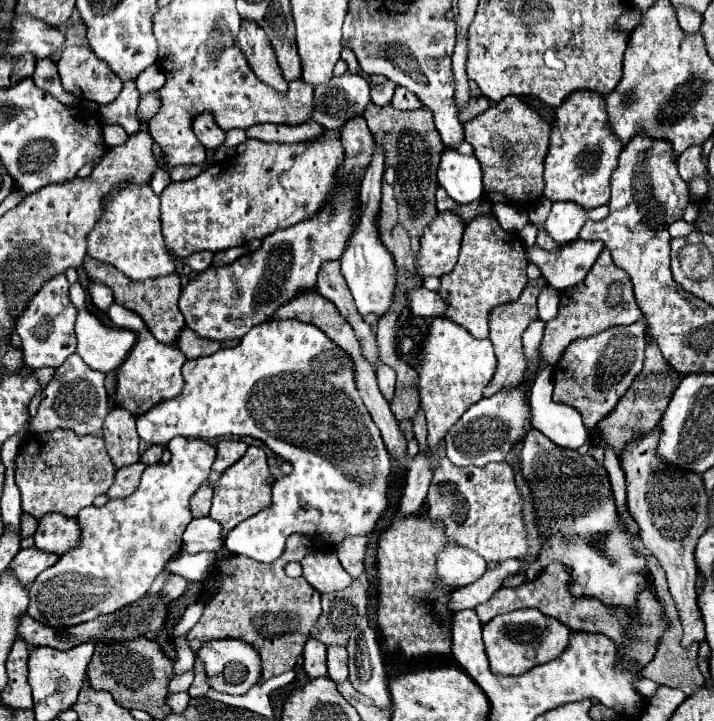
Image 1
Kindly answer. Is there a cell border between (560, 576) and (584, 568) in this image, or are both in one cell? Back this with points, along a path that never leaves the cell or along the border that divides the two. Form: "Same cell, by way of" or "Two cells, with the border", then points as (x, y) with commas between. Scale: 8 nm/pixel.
Two cells, with the border (527, 581), (536, 579), (553, 561), (561, 562), (564, 566), (571, 568), (570, 592), (575, 597), (597, 597), (604, 604), (622, 608)

